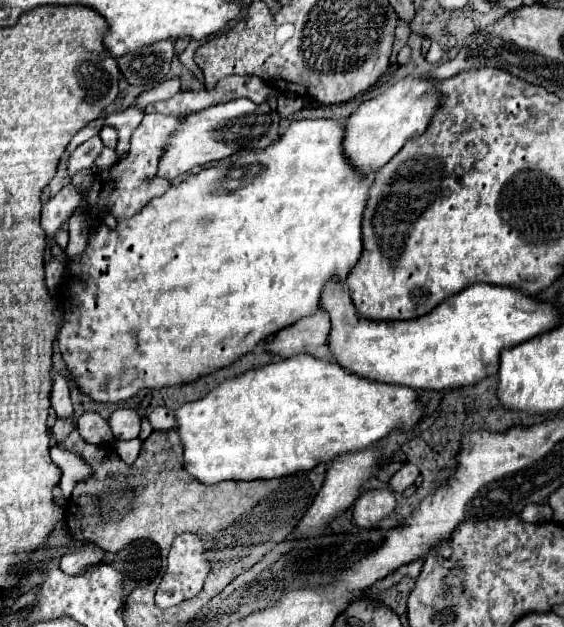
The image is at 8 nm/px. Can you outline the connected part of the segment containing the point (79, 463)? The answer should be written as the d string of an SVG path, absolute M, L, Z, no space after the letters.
M53 446L51 448L51 458L53 462L61 468L63 472L63 478L61 478L61 490L65 494L65 498L71 496L73 488L75 488L75 482L83 482L87 478L93 476L93 470L91 466L85 462L85 458L77 452L71 452L71 450L65 450L61 446Z

